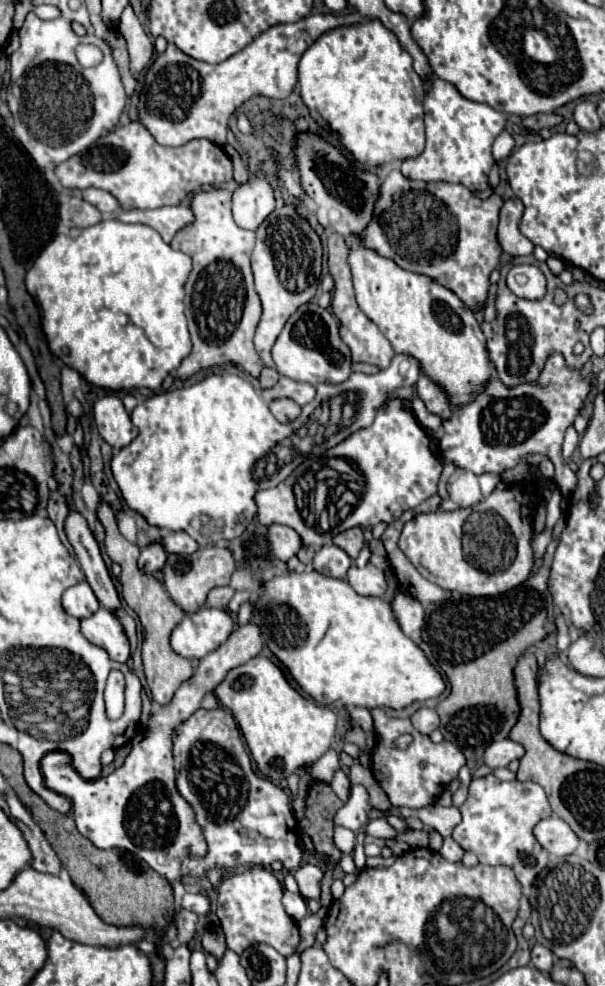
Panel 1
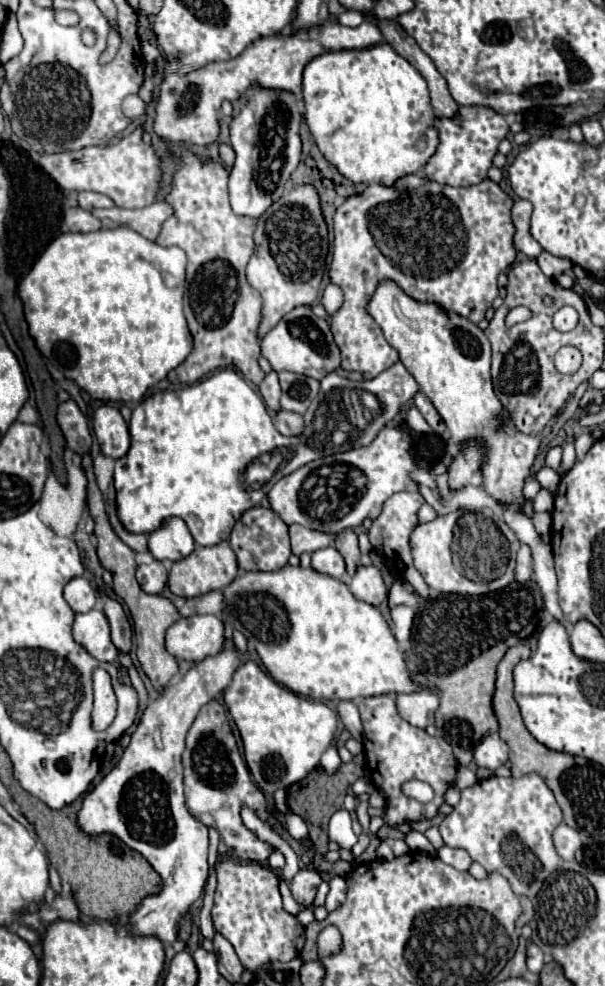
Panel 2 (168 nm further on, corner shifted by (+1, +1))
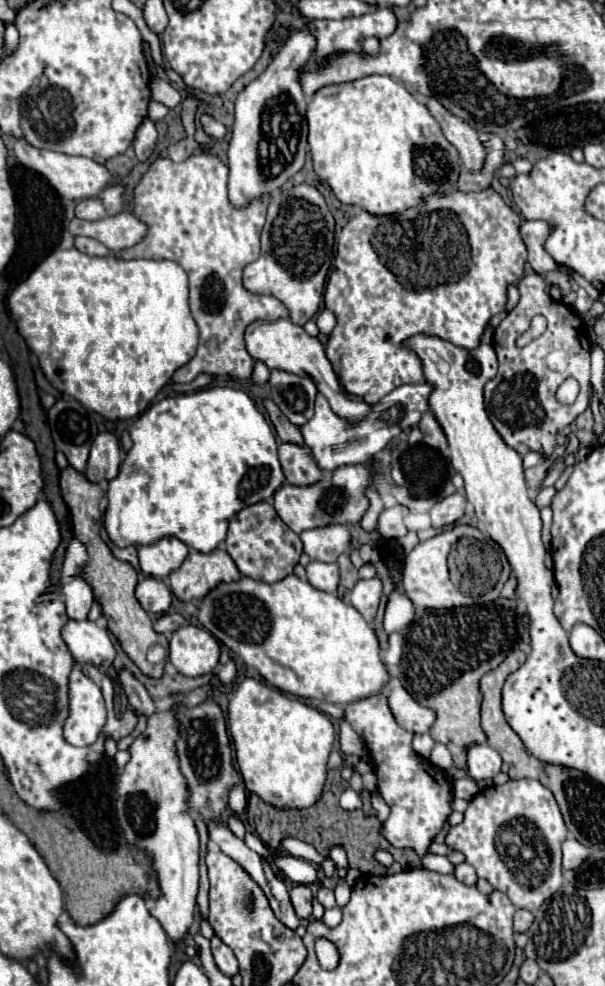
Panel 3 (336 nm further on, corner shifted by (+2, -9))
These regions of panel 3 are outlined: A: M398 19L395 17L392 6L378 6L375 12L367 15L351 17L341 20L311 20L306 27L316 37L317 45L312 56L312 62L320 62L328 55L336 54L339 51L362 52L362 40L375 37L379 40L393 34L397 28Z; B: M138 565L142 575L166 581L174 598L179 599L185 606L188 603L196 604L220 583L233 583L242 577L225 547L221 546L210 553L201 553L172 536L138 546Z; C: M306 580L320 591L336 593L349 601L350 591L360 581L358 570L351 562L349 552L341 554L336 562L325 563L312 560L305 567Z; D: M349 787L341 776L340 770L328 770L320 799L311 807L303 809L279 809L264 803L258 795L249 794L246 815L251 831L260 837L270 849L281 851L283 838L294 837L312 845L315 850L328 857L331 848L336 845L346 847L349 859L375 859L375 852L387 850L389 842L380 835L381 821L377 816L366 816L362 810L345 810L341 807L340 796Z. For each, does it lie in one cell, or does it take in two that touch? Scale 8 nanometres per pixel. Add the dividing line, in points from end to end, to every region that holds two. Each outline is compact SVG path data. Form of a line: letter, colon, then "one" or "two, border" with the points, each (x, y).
A: one
B: two, border (191, 549), (181, 564), (168, 575), (167, 580)
C: two, border (336, 562), (339, 569), (339, 581), (336, 592)
D: one

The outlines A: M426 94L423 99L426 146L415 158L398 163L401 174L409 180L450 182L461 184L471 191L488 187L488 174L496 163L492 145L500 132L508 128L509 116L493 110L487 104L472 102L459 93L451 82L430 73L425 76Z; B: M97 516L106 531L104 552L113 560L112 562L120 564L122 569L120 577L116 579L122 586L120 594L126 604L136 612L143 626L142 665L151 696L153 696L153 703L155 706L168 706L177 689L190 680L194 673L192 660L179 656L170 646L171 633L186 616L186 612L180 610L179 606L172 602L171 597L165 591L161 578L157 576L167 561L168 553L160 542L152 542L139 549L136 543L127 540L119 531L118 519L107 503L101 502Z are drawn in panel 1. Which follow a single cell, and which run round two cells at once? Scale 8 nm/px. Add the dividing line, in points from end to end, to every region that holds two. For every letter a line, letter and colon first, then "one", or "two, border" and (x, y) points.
A: one
B: two, border (140, 549), (137, 558), (138, 566), (145, 572), (156, 574)

